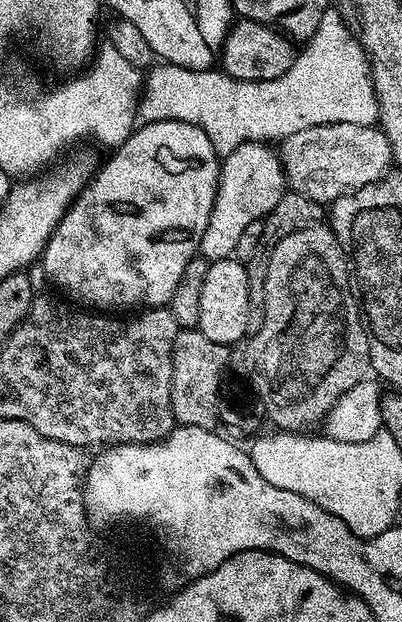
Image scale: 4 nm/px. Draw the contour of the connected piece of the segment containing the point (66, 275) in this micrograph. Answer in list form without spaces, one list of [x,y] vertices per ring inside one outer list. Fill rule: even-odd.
[[[163,120],[153,124],[140,124],[133,131],[126,142],[115,149],[116,152],[108,161],[99,165],[98,171],[93,175],[87,189],[76,197],[75,203],[68,209],[63,222],[56,228],[56,232],[48,240],[44,247],[42,265],[44,272],[64,292],[73,296],[73,301],[87,306],[92,310],[120,310],[116,308],[136,308],[132,310],[147,310],[150,308],[162,308],[171,305],[172,295],[178,289],[179,280],[187,263],[197,255],[200,247],[200,239],[210,222],[210,216],[216,202],[216,188],[220,185],[221,157],[210,138],[197,124],[187,124],[181,120]]]

